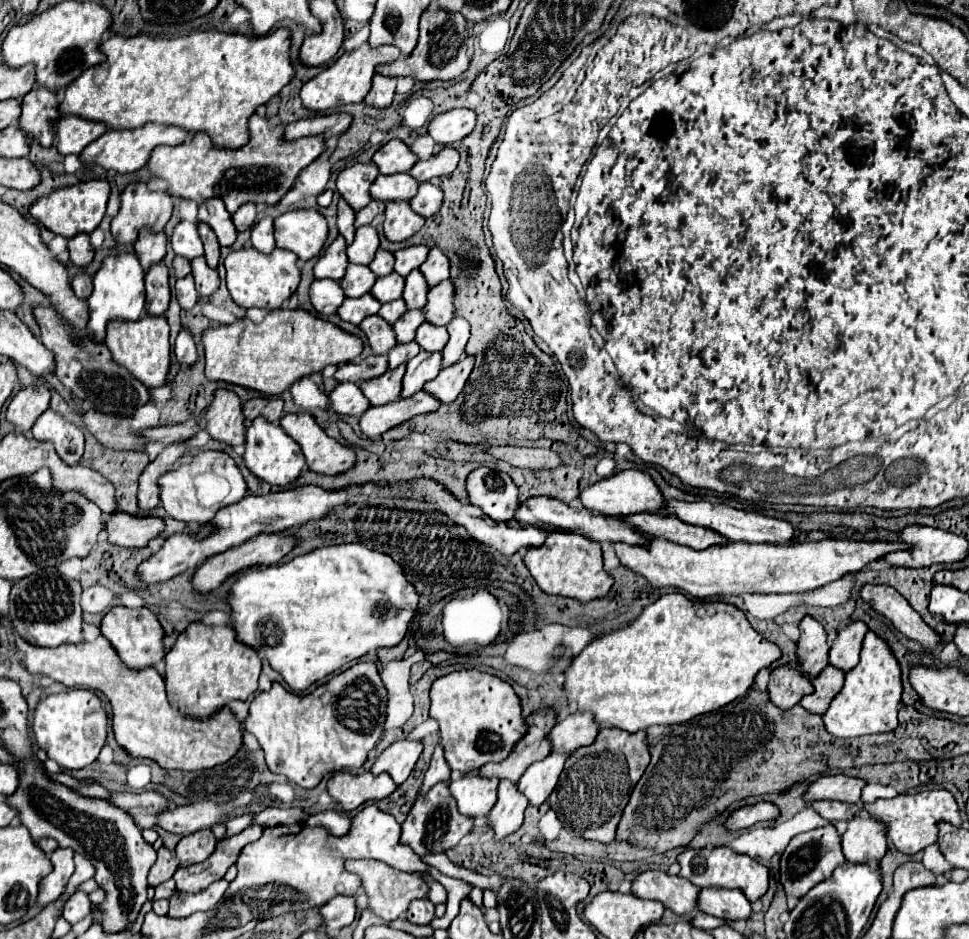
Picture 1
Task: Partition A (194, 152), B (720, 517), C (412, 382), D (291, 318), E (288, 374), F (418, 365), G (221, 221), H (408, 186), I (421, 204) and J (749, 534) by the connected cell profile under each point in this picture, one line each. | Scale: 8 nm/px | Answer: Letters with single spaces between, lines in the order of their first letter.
A
B J
C F
D E
G
H
I

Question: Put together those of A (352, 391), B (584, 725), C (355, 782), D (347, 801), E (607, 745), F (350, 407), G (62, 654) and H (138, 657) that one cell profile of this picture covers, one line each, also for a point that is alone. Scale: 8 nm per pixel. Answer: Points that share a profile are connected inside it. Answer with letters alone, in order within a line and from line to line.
A F
B
C D
E
G
H

